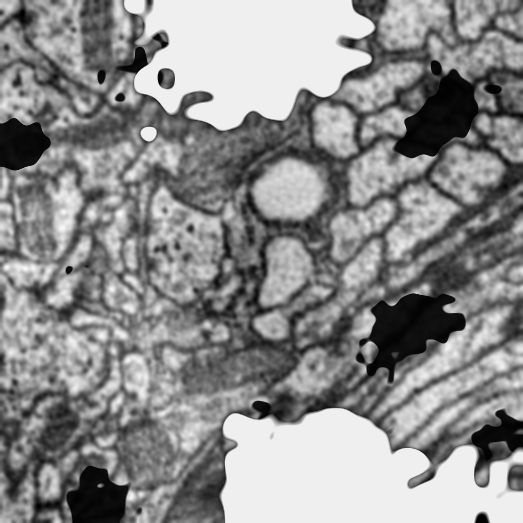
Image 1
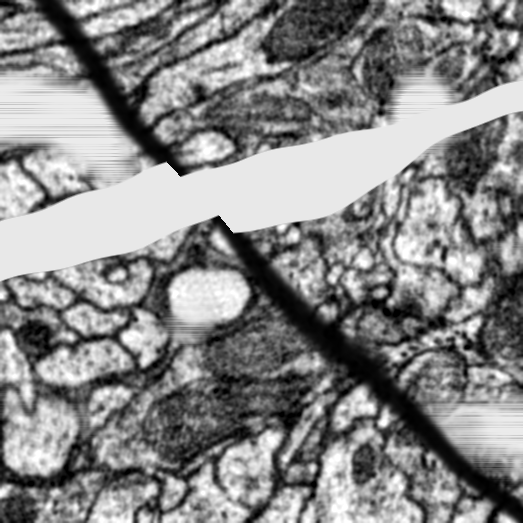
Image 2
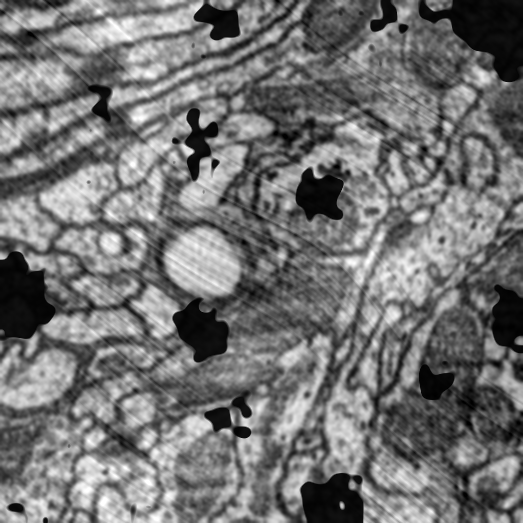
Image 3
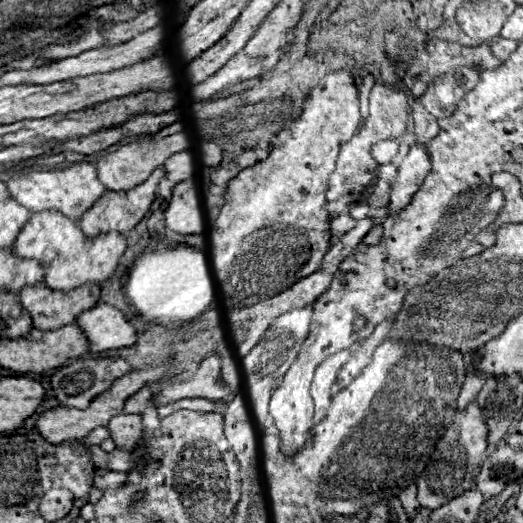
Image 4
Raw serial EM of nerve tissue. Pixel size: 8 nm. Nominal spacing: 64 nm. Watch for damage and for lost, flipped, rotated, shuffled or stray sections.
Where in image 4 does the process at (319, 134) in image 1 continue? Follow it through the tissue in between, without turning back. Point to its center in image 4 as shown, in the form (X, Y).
(106, 325)

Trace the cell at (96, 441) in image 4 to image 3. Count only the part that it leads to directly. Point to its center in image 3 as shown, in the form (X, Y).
(140, 407)

